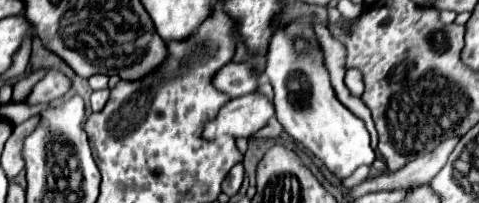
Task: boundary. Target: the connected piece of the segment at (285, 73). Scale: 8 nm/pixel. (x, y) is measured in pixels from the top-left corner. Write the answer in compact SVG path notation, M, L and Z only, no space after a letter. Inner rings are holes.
M302 17L290 21L282 31L278 31L268 47L266 61L266 77L274 87L274 107L276 117L284 131L294 137L304 149L308 149L314 157L318 157L332 175L338 179L350 177L360 165L370 165L376 159L374 149L370 147L370 135L362 119L350 113L338 99L330 85L328 71L324 67L322 49L316 41L312 29L312 17ZM308 37L312 47L308 51L296 53L294 39Z

